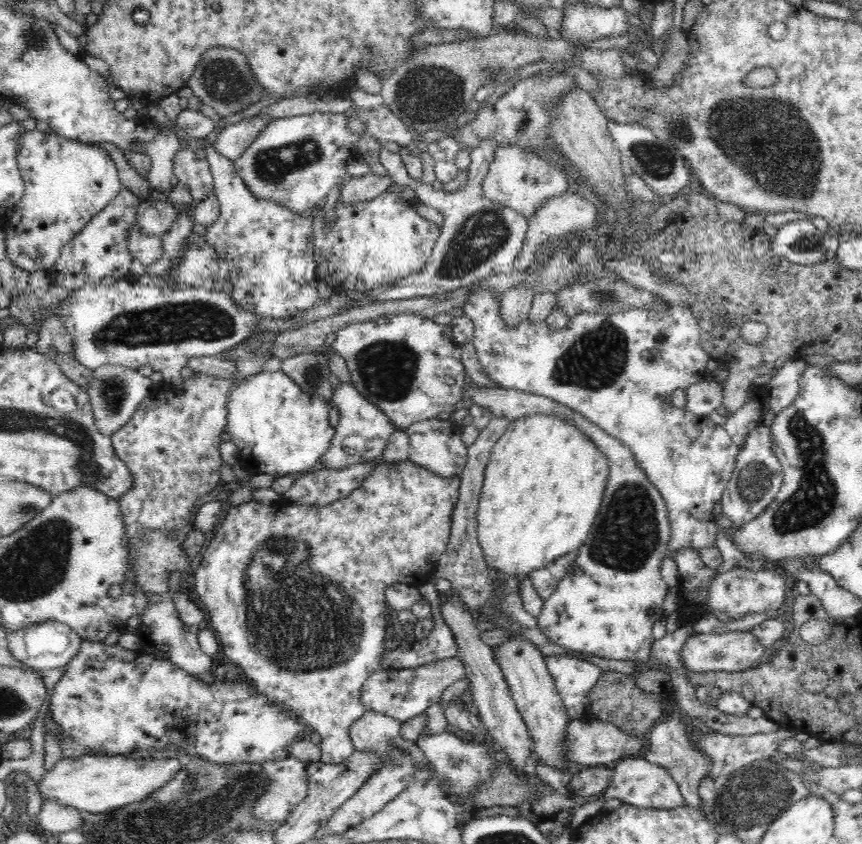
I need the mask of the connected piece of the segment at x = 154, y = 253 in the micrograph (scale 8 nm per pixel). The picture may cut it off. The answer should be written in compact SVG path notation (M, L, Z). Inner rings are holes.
M136 223L127 230L127 244L133 259L140 260L145 266L164 256L162 237L144 233Z

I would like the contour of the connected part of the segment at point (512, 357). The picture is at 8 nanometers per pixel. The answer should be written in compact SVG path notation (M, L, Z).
M480 288L468 296L462 308L474 324L472 344L486 377L505 389L556 400L588 417L604 432L632 449L637 464L668 506L672 528L668 550L672 558L680 549L700 551L716 546L720 526L715 521L713 510L728 487L740 448L723 426L706 417L690 417L685 408L672 406L671 396L676 389L692 386L708 375L706 363L711 356L702 348L699 321L691 308L672 305L666 309L630 308L614 314L580 312L569 318L564 328L552 330L546 322L531 322L529 318L511 328L501 319L500 305L500 298L494 296L489 288Z

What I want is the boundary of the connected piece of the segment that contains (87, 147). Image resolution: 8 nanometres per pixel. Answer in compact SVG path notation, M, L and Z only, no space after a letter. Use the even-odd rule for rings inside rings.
M38 129L23 132L16 158L25 191L3 228L7 256L29 273L53 268L65 244L122 190L118 170L104 148Z

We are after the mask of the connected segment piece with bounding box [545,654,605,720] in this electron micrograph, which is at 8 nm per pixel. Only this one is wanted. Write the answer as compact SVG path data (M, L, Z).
M568 655L545 656L545 663L555 679L555 686L570 720L587 717L591 708L588 694L605 670L588 660L582 661Z

